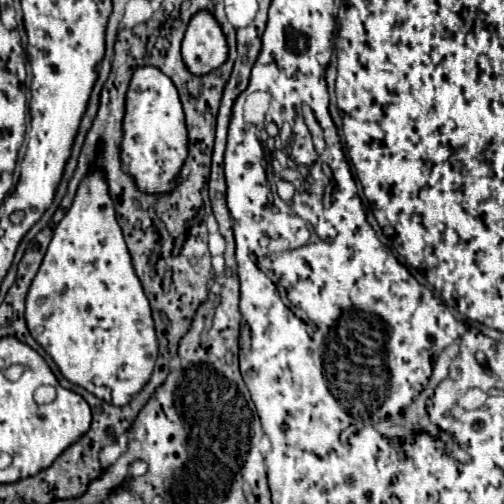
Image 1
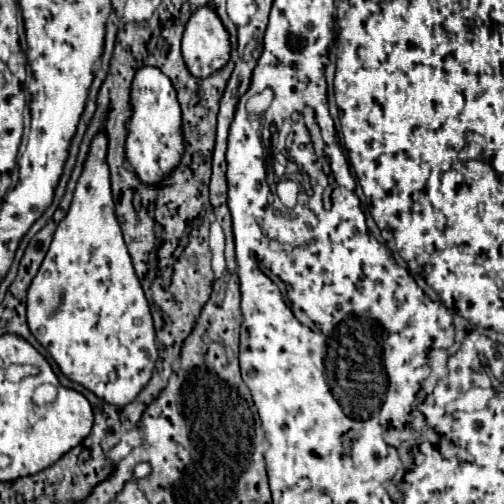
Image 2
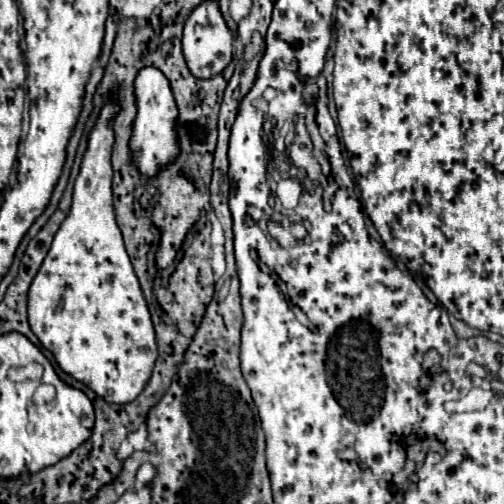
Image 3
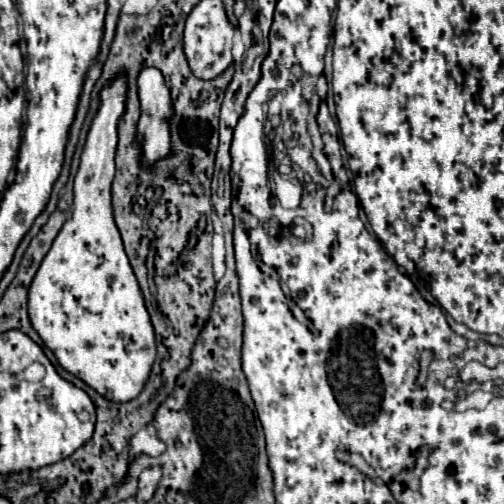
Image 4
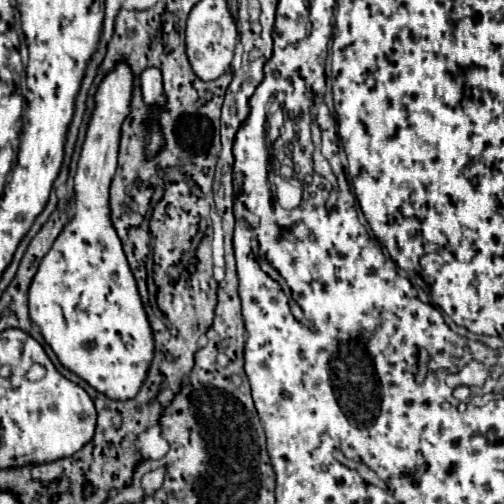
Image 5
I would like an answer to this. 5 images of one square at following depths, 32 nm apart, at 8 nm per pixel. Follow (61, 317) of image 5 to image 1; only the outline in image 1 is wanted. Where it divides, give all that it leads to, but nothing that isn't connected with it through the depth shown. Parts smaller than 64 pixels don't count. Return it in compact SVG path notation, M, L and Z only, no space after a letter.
M96 162L90 164L86 176L82 178L76 190L76 198L66 216L56 226L44 262L32 280L26 296L26 322L30 334L52 356L62 376L108 404L128 404L152 376L154 362L158 358L158 342L150 304L144 296L136 272L132 270L130 254L108 192L106 172Z

